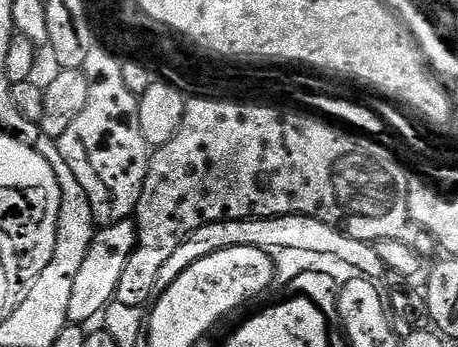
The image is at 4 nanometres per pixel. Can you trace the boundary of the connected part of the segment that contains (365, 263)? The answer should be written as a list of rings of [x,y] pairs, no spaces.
[[[258,217],[251,221],[216,221],[210,225],[204,225],[190,233],[175,252],[167,258],[167,263],[159,267],[155,275],[154,294],[160,295],[175,283],[173,277],[178,279],[177,273],[182,274],[185,265],[189,261],[198,262],[205,253],[221,249],[221,245],[241,245],[242,247],[255,247],[256,249],[267,250],[271,245],[293,245],[293,249],[313,249],[321,253],[337,253],[337,258],[342,260],[343,266],[353,268],[352,272],[357,275],[365,275],[368,269],[385,269],[385,261],[379,259],[376,244],[351,239],[336,225],[328,225],[319,219],[310,217]]]

